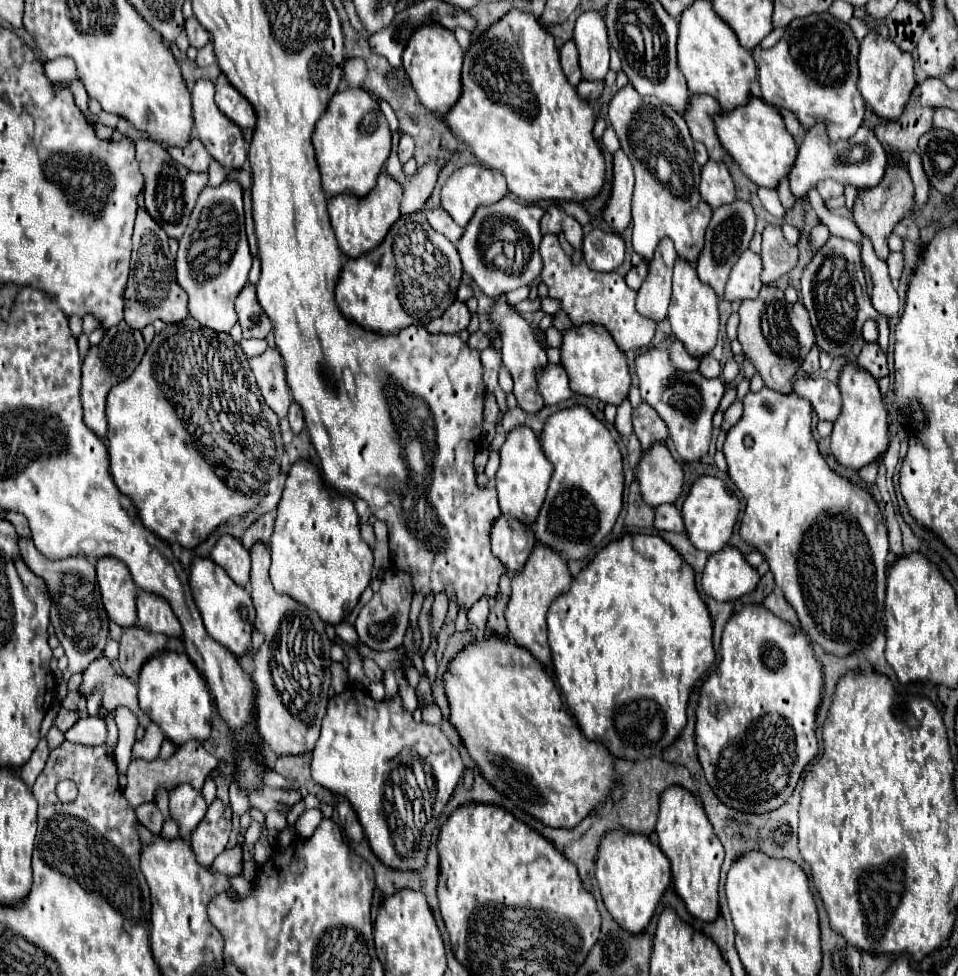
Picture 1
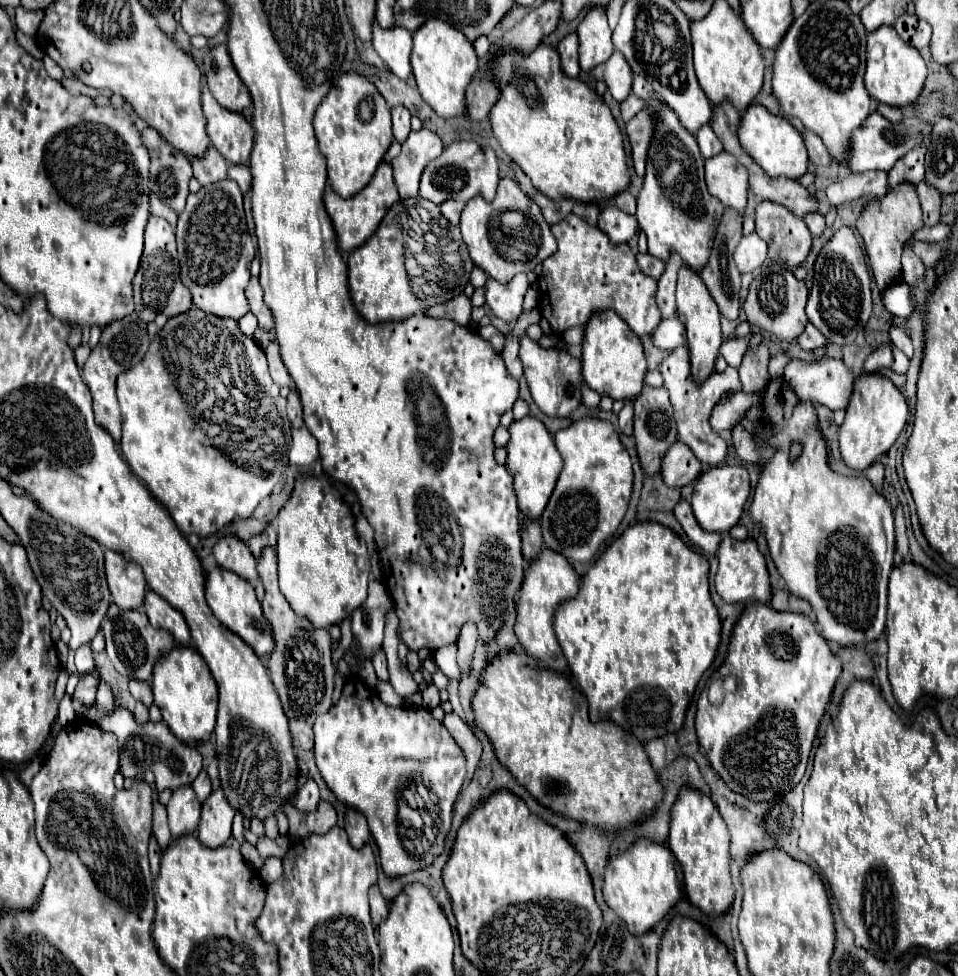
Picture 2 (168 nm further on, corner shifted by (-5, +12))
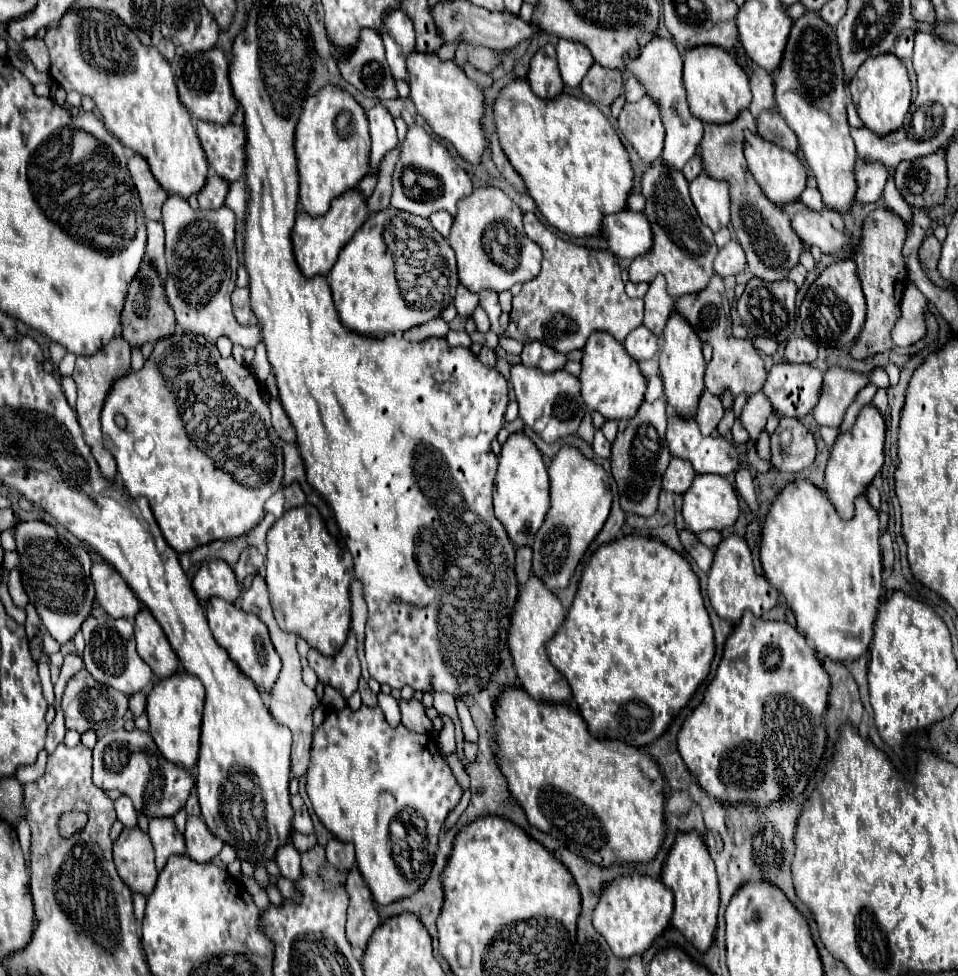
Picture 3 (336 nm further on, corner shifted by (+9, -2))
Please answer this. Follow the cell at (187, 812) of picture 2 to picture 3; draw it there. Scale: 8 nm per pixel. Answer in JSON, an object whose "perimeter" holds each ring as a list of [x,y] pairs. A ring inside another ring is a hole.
{"perimeter":[[[152,819],[148,831],[154,851],[156,851],[156,869],[160,871],[170,855],[184,855],[184,837],[176,829],[172,819]]]}

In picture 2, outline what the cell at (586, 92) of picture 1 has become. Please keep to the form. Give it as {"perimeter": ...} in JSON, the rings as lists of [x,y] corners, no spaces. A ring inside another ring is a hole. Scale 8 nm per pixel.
{"perimeter":[[[614,53],[606,63],[598,65],[592,71],[592,77],[604,81],[611,95],[619,102],[624,101],[631,92],[632,71],[620,53]]]}

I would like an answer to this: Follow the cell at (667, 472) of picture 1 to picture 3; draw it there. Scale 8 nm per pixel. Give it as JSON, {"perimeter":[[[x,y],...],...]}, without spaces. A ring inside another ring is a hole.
{"perimeter":[[[672,457],[664,477],[662,477],[662,489],[668,493],[686,493],[692,479],[694,479],[694,467],[686,459]]]}

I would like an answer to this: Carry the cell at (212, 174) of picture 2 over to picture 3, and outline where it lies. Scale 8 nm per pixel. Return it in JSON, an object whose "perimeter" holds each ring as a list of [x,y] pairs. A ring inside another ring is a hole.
{"perimeter":[[[210,171],[210,177],[198,195],[200,209],[220,209],[224,205],[228,189],[230,189],[230,181],[222,179],[214,171]]]}

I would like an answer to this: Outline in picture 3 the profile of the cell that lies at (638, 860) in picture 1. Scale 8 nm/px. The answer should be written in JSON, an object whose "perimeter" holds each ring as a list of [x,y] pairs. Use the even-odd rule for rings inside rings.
{"perimeter":[[[646,875],[620,877],[604,889],[604,895],[594,911],[594,929],[606,939],[618,959],[630,959],[632,955],[642,955],[650,949],[654,939],[668,927],[672,911],[674,897],[662,881]]]}

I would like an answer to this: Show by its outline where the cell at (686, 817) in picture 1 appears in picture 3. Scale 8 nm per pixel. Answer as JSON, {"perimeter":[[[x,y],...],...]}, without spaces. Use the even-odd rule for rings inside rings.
{"perimeter":[[[682,833],[676,837],[674,847],[668,853],[668,859],[662,869],[662,883],[674,893],[674,915],[672,927],[678,929],[700,953],[708,951],[714,941],[716,917],[718,917],[718,879],[712,857],[704,847],[704,841],[698,833]]]}

